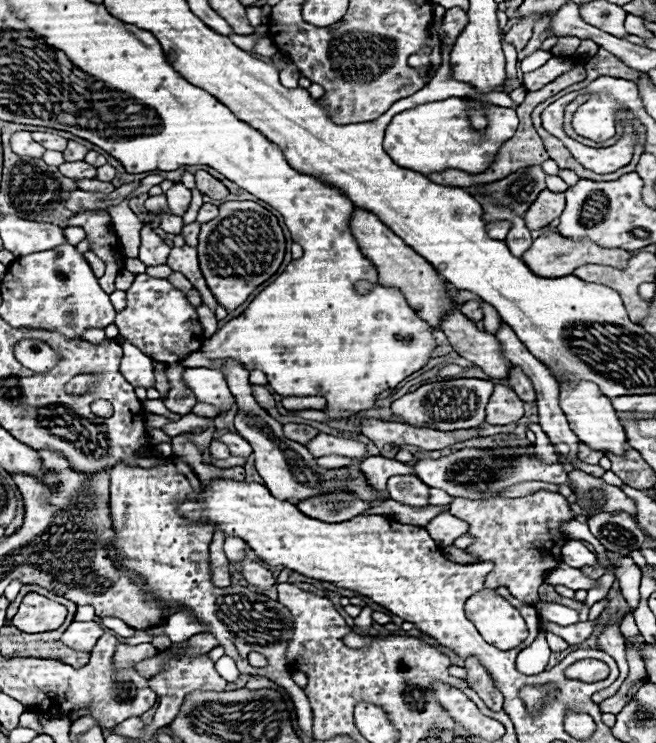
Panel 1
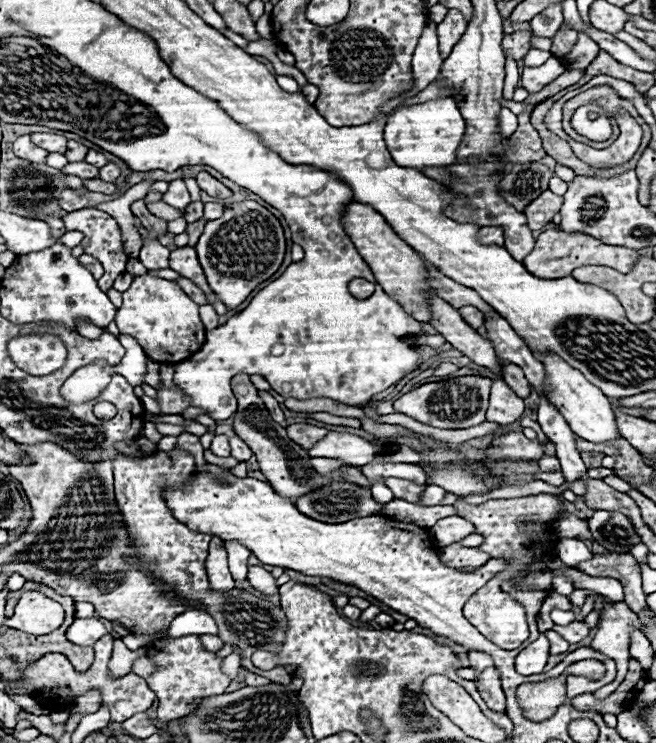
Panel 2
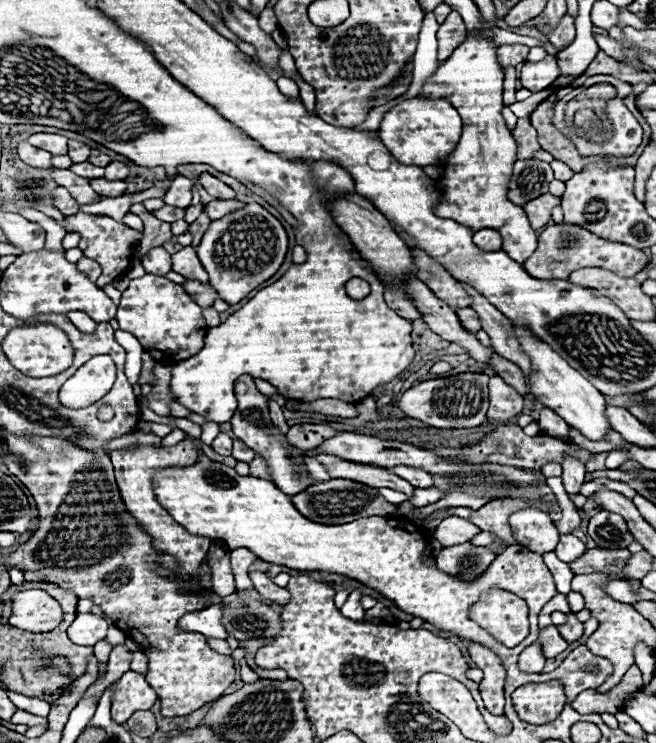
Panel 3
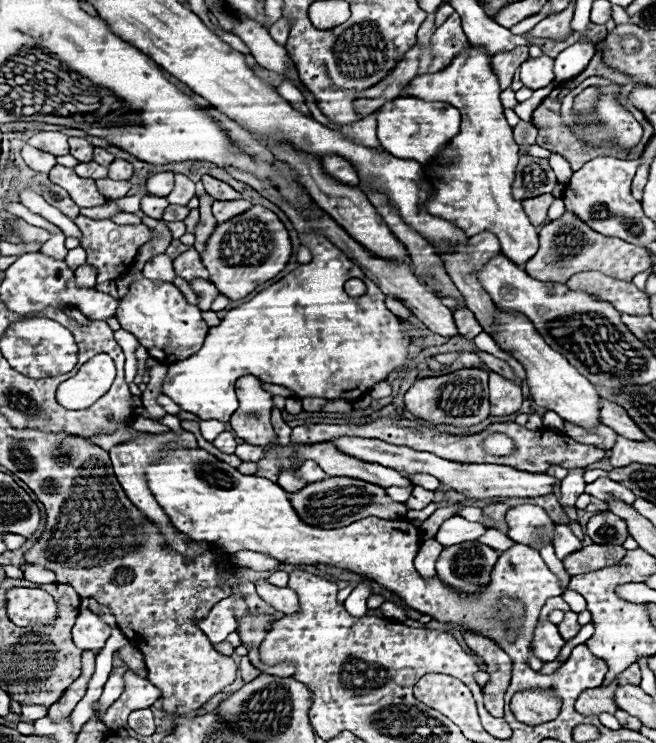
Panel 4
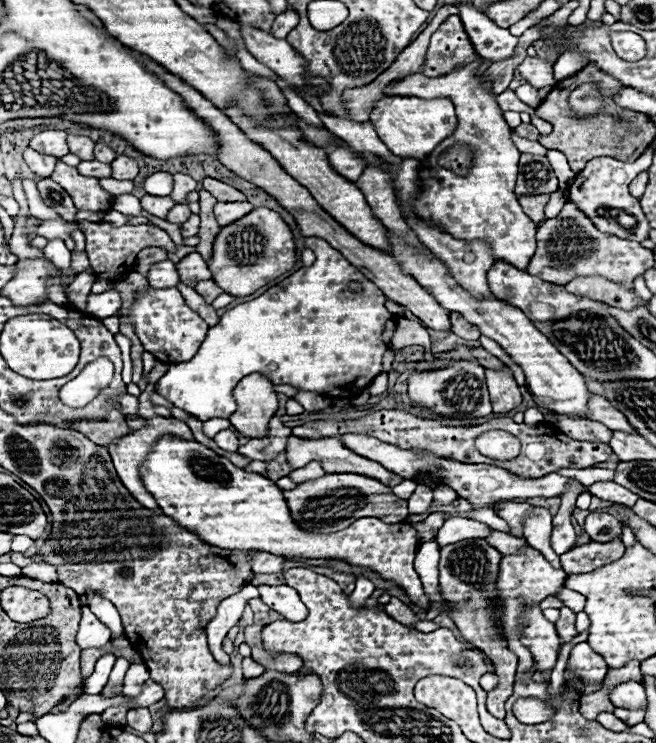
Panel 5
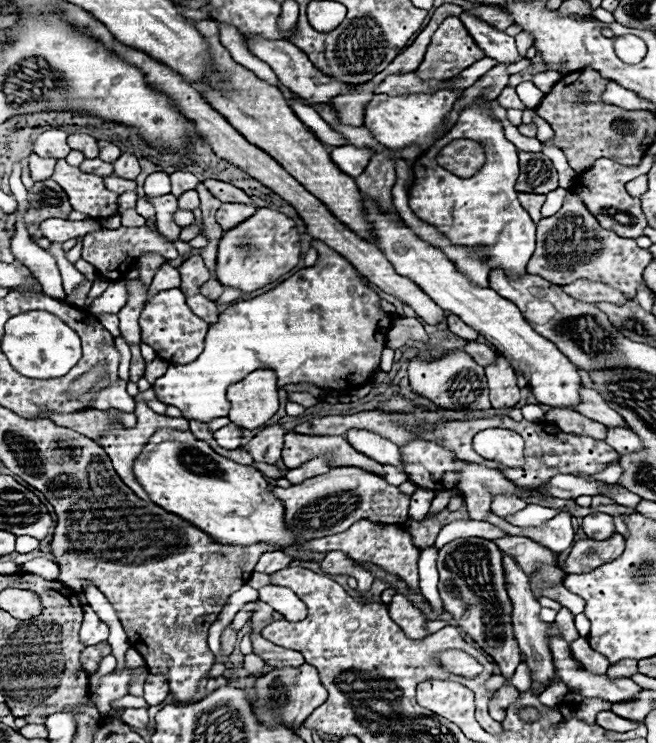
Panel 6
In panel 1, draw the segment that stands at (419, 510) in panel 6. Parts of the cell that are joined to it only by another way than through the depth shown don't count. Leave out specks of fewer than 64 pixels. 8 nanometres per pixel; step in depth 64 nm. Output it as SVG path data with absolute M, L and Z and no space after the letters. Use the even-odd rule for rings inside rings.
M432 488L430 490L430 504L432 506L450 506L452 504L452 496L448 496L446 492L442 492L442 490L438 490L438 488Z

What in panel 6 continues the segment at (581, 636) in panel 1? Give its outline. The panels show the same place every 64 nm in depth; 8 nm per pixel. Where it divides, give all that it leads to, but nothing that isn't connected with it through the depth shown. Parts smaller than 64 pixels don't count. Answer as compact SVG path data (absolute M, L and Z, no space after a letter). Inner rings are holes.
M560 608L554 620L554 626L560 630L560 636L566 642L574 642L578 638L578 630L574 628L574 614L568 608Z

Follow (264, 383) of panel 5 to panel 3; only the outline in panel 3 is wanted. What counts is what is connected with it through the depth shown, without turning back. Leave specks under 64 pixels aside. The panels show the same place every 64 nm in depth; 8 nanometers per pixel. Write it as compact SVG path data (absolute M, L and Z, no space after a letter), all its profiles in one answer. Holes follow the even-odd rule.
M242 374L236 382L234 382L234 390L236 390L236 398L238 398L238 408L230 420L232 430L236 434L236 438L240 438L246 446L250 446L260 458L264 458L268 472L272 474L272 482L286 494L286 496L294 496L298 492L304 492L306 488L318 484L318 480L310 478L306 464L304 464L304 452L296 448L294 454L294 446L288 442L286 436L282 436L282 432L270 422L268 416L268 404L266 404L266 396L258 392L254 378L248 374Z

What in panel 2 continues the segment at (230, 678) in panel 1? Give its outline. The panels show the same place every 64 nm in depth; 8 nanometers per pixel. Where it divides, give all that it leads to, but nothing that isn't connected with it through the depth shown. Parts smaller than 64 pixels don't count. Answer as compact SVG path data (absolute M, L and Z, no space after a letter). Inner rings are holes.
M240 654L226 656L222 662L222 672L226 672L226 676L230 676L230 678L236 678L240 672Z

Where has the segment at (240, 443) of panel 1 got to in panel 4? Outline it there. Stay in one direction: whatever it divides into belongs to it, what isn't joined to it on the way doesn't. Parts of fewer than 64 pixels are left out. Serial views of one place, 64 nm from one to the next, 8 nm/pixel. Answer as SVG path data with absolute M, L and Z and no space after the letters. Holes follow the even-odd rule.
M243 443L236 446L236 456L242 460L242 462L256 462L260 460L264 454L268 452L268 448L254 448L252 444Z

